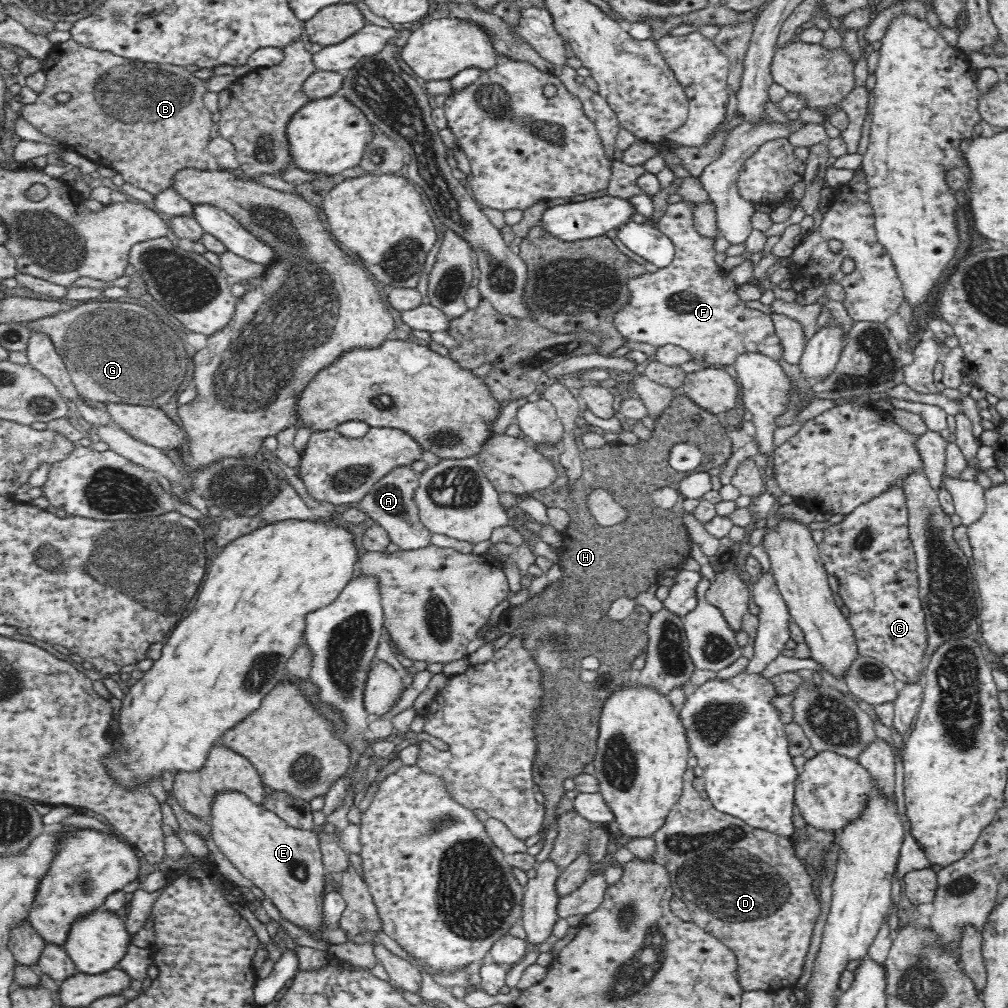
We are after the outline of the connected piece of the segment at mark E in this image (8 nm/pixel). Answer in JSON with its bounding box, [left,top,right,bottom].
[210,790,324,938]

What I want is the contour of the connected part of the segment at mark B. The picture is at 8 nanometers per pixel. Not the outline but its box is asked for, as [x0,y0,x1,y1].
[19,39,213,195]

